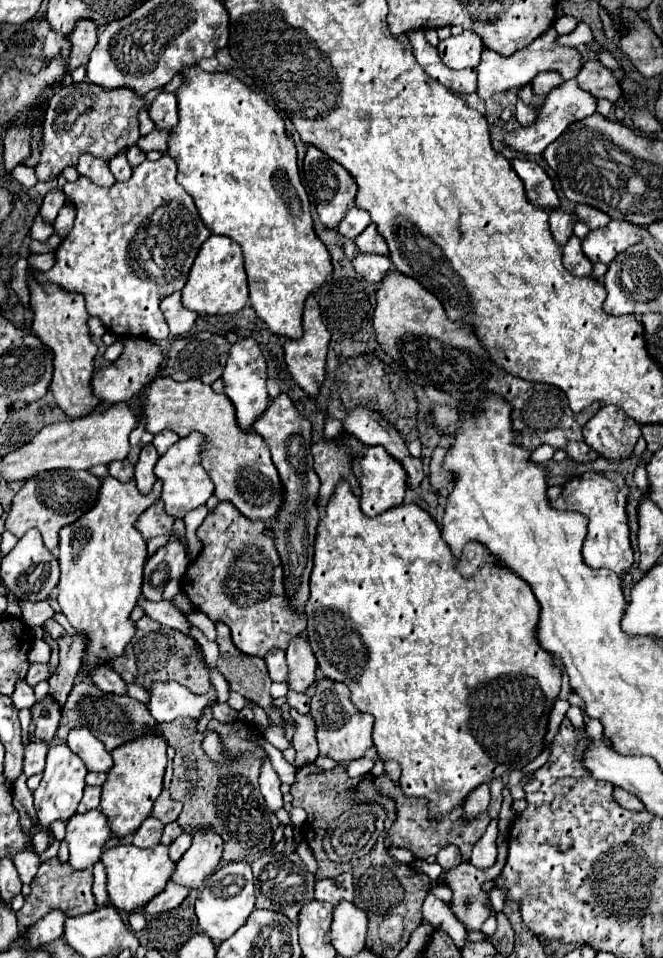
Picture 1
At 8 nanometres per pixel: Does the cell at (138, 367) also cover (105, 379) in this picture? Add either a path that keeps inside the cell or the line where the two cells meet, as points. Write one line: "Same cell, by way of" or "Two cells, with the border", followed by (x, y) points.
Same cell, by way of (122, 374)

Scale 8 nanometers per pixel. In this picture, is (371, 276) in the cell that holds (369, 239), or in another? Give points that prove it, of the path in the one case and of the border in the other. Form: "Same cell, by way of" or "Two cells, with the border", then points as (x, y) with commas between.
Two cells, with the border (357, 253), (372, 253), (389, 256)

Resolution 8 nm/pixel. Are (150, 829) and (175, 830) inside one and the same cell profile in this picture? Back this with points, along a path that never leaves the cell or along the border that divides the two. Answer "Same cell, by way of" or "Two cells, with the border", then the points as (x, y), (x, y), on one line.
Two cells, with the border (161, 843), (161, 833), (163, 832), (165, 825)

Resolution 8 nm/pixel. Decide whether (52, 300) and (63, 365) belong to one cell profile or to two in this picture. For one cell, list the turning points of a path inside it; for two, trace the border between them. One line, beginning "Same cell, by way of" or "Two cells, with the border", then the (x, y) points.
Same cell, by way of (67, 358)

